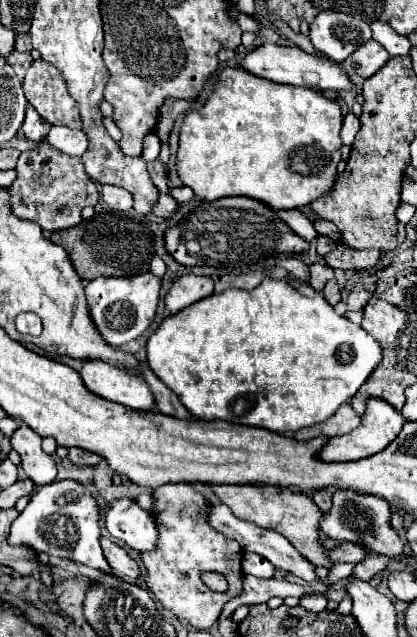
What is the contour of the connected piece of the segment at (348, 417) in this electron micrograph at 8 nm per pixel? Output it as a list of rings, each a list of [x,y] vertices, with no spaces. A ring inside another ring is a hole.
[[[345,403],[345,405],[339,407],[337,413],[335,413],[333,417],[329,417],[327,421],[297,431],[297,433],[295,433],[295,439],[297,439],[297,441],[309,441],[309,439],[319,437],[319,435],[337,437],[337,435],[351,433],[359,423],[361,423],[361,415],[357,415],[357,413],[353,411],[353,407],[351,407],[349,403]]]

